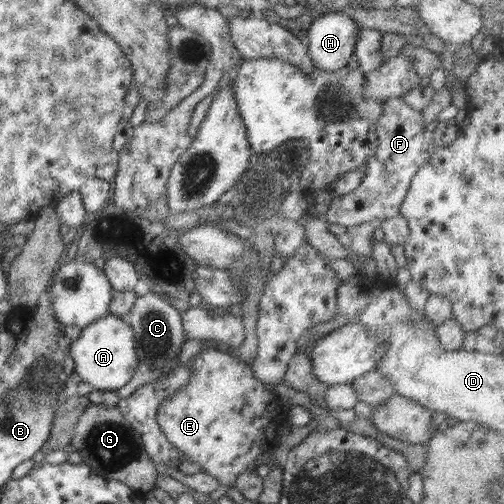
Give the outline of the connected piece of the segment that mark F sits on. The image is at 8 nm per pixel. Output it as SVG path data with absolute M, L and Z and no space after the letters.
M402 97L389 98L384 114L376 124L377 147L364 164L366 176L356 190L334 197L324 216L332 224L358 226L371 220L388 220L399 215L412 178L429 159L430 144L426 140L423 113L412 109Z

